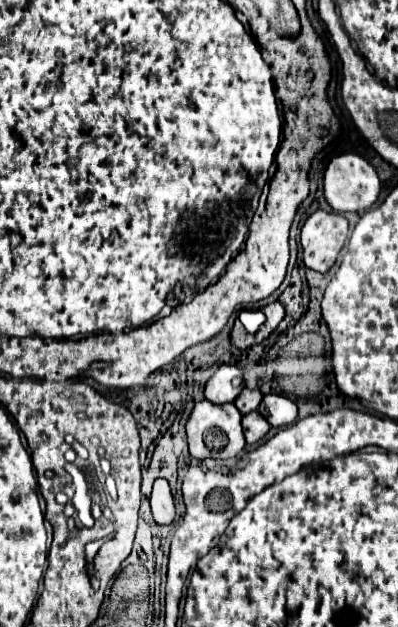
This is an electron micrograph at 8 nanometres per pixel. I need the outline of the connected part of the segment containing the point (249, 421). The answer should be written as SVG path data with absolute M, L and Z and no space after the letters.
M250 412L250 416L242 418L242 428L244 428L246 442L254 444L266 436L266 432L270 430L270 424L264 420L264 416L260 412Z

